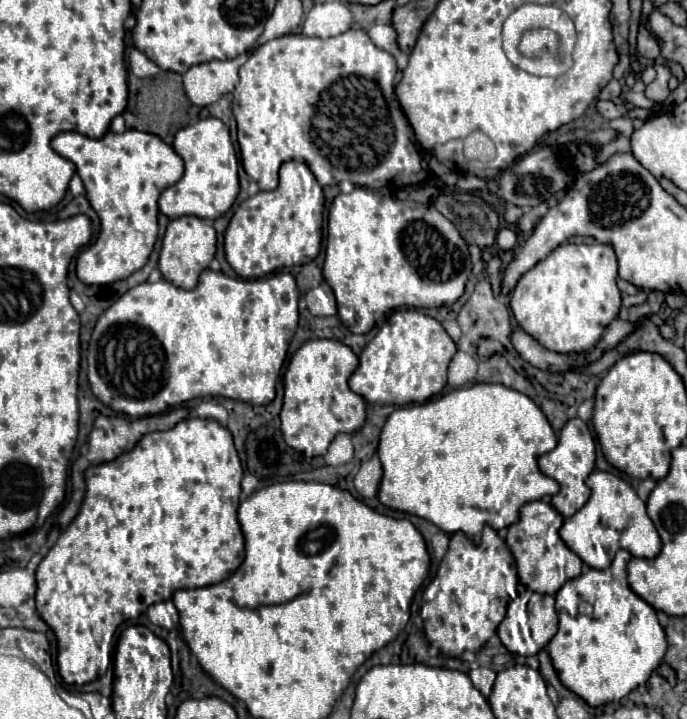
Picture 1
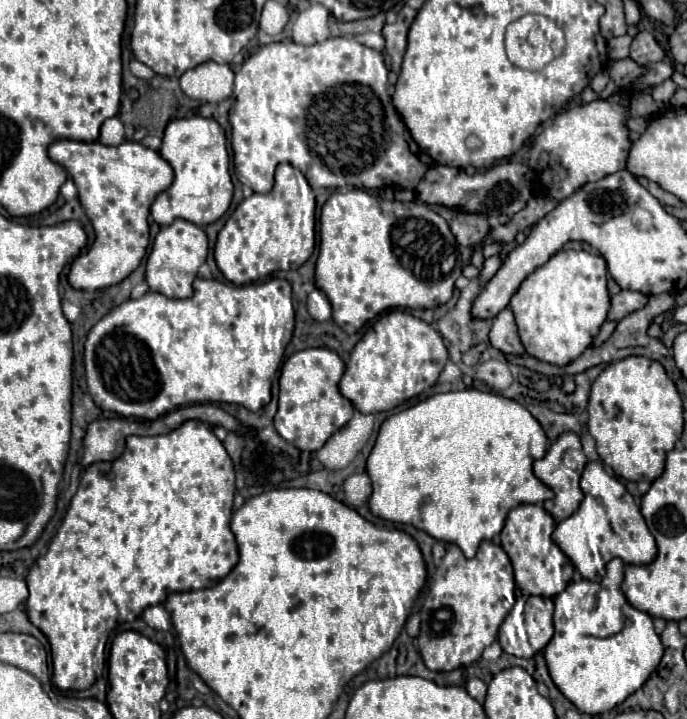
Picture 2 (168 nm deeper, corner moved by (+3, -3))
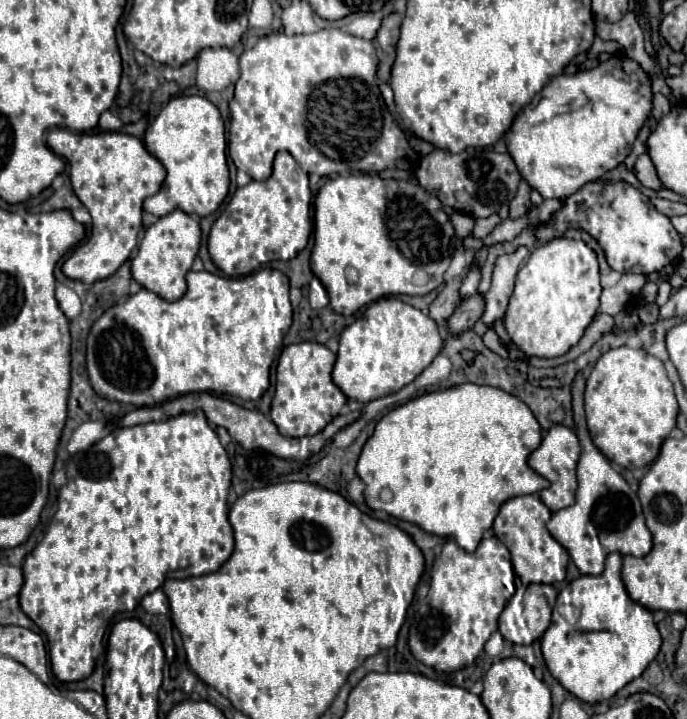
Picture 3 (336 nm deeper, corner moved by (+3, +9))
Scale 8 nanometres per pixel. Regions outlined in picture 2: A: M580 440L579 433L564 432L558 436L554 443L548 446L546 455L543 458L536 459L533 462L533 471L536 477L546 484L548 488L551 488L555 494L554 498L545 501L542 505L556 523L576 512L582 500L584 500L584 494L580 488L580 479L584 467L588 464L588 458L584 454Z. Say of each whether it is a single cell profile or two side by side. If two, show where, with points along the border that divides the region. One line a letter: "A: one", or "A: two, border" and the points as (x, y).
A: one

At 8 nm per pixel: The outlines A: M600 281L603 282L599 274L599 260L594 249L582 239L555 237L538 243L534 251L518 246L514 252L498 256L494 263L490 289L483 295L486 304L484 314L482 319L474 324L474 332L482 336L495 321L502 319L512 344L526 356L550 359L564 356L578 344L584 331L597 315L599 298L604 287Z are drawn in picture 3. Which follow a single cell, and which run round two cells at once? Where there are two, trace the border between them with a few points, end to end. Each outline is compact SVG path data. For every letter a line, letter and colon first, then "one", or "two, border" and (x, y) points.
A: two, border (531, 251), (516, 272), (514, 287), (508, 298), (503, 319)

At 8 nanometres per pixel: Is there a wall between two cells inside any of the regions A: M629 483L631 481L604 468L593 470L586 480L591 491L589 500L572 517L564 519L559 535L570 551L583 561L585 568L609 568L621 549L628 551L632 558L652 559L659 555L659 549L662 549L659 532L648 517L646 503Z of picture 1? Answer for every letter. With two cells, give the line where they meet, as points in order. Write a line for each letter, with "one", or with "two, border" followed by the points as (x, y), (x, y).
A: one

